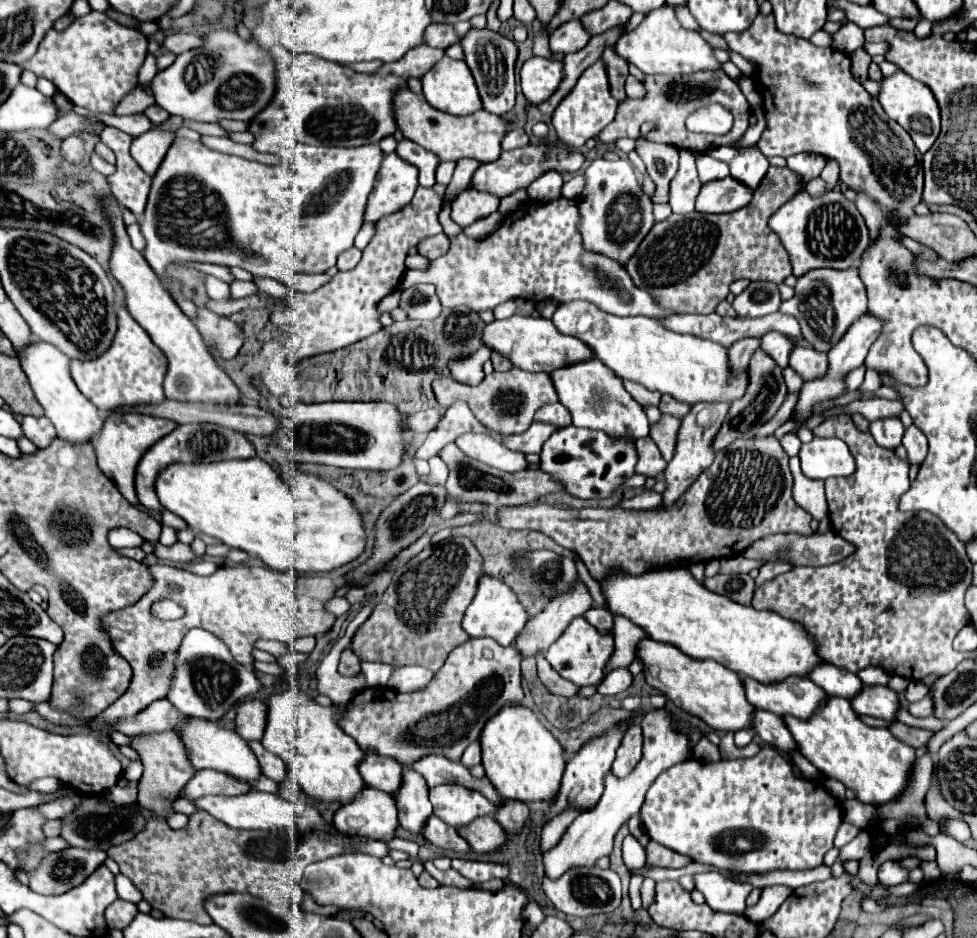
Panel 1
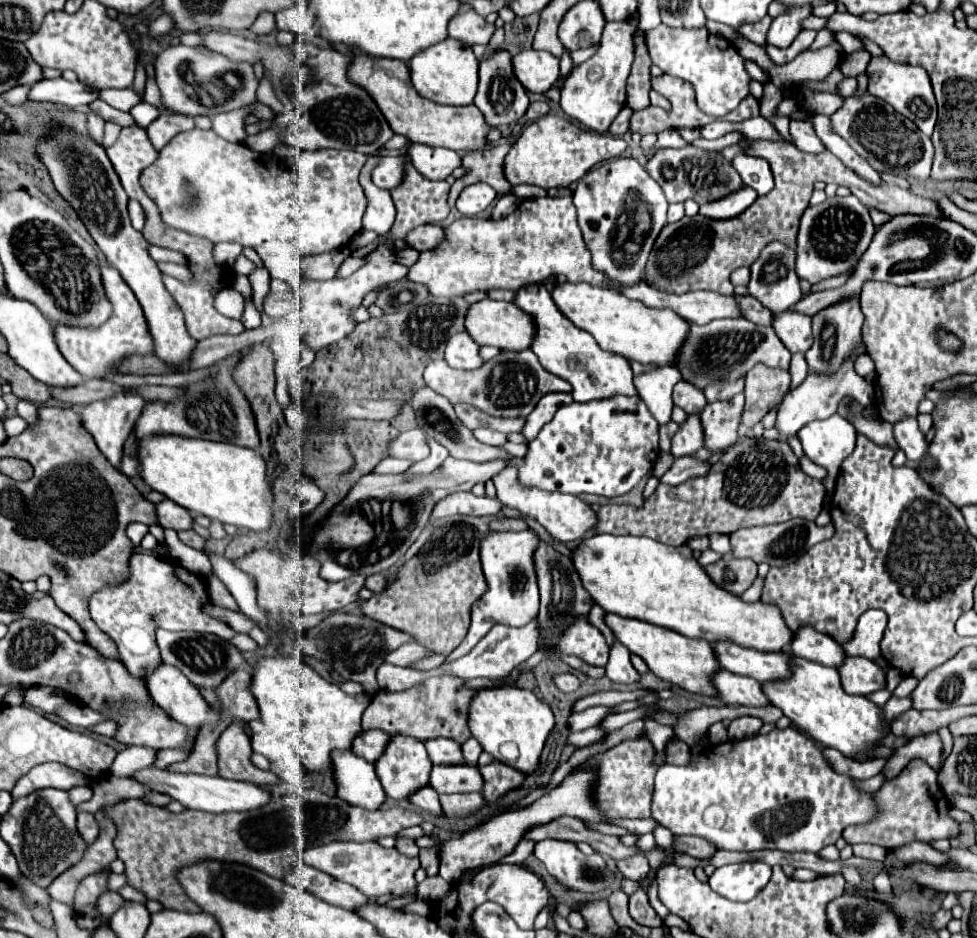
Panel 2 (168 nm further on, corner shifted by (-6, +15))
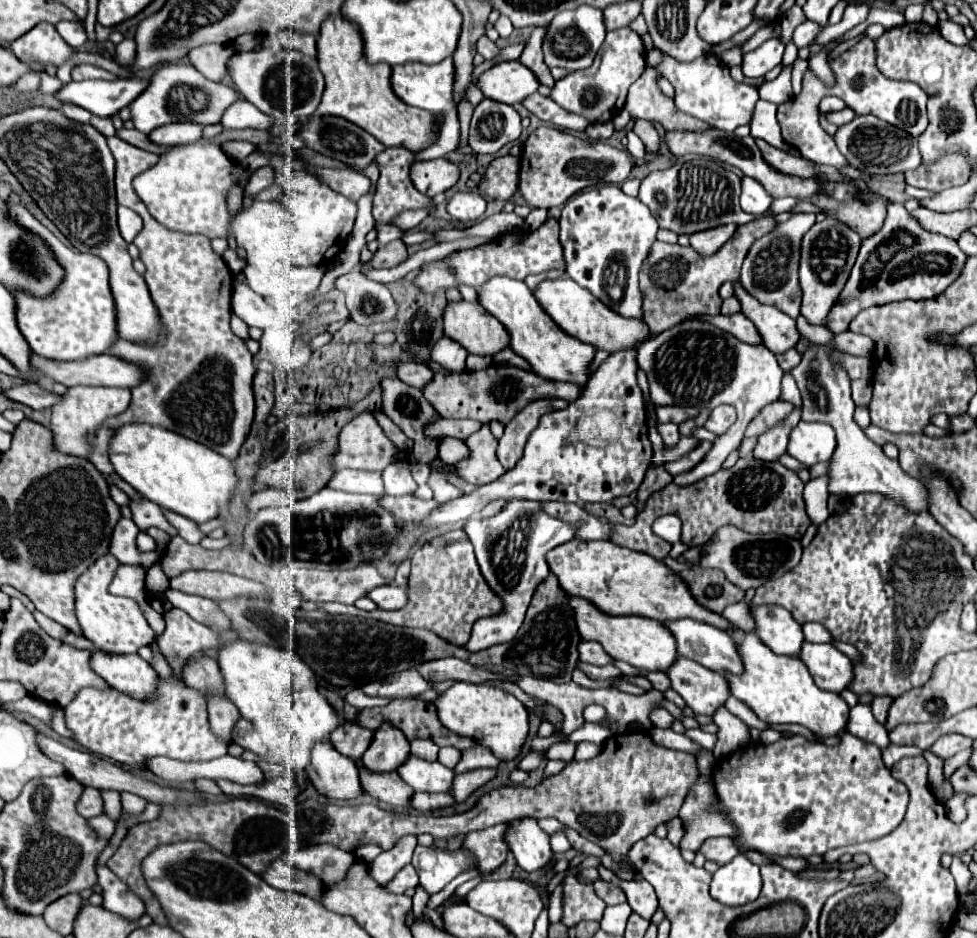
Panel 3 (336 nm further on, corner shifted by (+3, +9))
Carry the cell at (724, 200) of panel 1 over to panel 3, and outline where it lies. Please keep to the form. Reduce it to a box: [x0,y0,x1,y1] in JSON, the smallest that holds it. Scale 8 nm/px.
[690,223,736,255]

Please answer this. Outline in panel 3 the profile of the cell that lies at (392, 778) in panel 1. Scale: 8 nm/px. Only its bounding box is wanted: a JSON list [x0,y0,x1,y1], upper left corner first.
[330,721,374,761]

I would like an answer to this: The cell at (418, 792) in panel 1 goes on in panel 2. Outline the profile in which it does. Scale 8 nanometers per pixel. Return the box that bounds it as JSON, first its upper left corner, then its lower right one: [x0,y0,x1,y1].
[375,737,431,799]

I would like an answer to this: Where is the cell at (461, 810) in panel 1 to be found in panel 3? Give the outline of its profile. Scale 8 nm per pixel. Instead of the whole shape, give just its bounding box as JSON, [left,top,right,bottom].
[398,755,456,793]

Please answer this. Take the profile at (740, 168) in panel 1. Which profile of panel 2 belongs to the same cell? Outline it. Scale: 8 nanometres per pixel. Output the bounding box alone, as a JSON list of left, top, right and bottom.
[733,155,773,195]

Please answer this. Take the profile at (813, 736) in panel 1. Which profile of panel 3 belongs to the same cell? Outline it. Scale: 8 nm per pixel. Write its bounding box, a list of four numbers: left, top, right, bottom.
[730,633,850,737]

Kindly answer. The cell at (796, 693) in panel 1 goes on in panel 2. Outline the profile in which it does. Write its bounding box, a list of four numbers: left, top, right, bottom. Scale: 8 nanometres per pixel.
[713,641,789,683]

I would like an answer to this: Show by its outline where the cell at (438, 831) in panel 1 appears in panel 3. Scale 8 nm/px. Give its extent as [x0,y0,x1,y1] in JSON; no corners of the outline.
[362,769,414,807]

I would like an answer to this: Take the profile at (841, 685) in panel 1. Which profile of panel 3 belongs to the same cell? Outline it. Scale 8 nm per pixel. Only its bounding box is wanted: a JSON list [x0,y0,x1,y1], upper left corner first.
[752,607,804,657]

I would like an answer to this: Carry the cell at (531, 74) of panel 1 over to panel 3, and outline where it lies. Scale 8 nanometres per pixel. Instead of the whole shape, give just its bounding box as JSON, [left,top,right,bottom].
[478,61,540,103]

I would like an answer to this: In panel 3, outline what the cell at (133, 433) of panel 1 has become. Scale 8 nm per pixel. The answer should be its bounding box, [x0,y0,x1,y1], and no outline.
[52,387,130,457]

